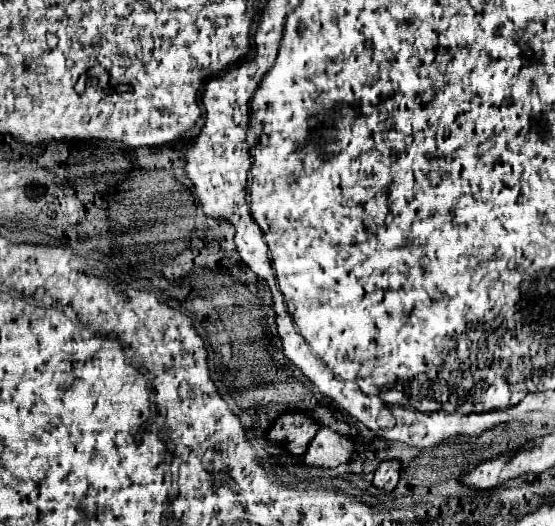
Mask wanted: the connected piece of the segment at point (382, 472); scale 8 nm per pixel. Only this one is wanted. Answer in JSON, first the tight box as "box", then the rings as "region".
{"box":[373,459,401,491],"region":[[[397,459],[383,461],[375,471],[373,485],[379,489],[385,489],[385,491],[391,491],[391,489],[395,489],[395,485],[399,481],[399,473],[401,473],[401,463]]]}

